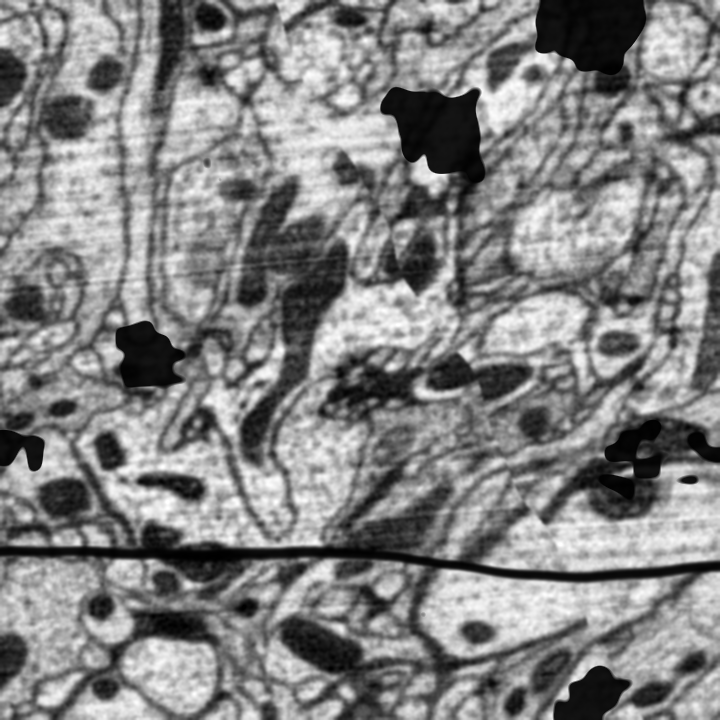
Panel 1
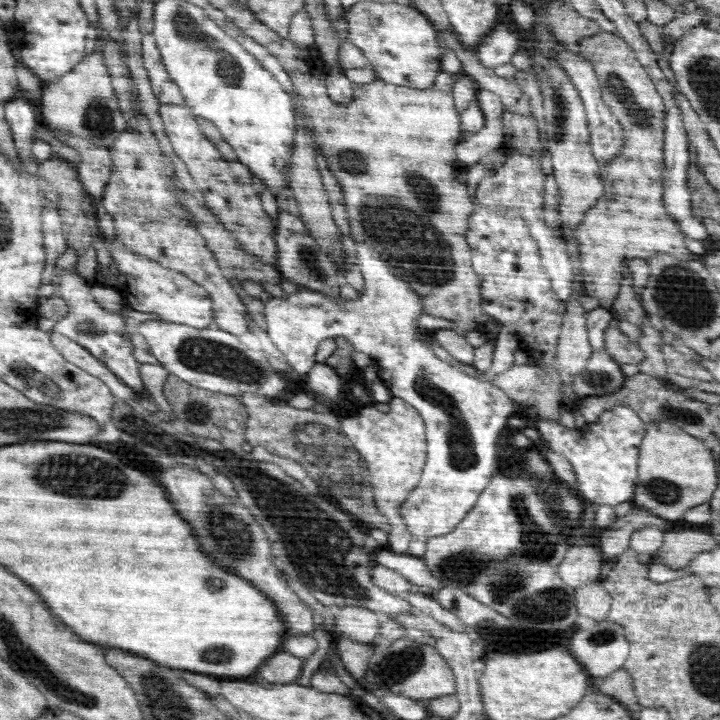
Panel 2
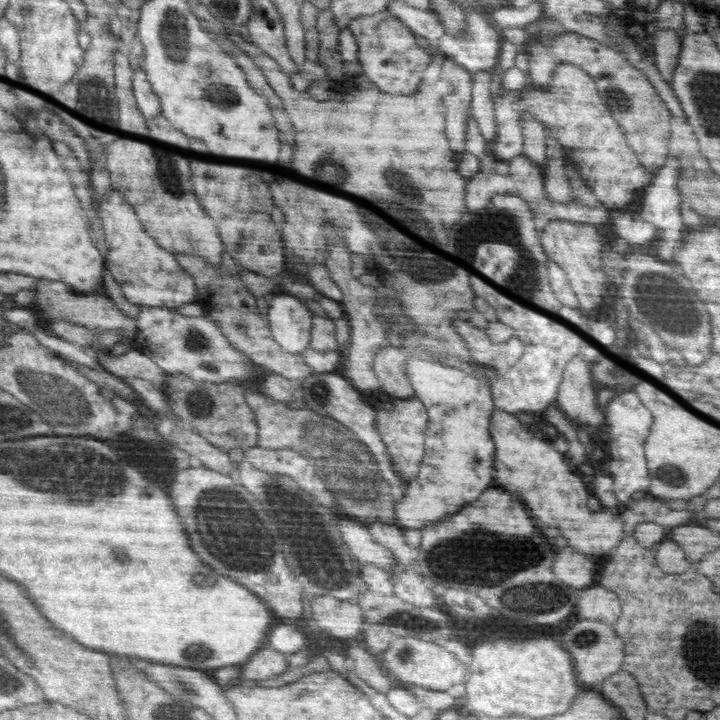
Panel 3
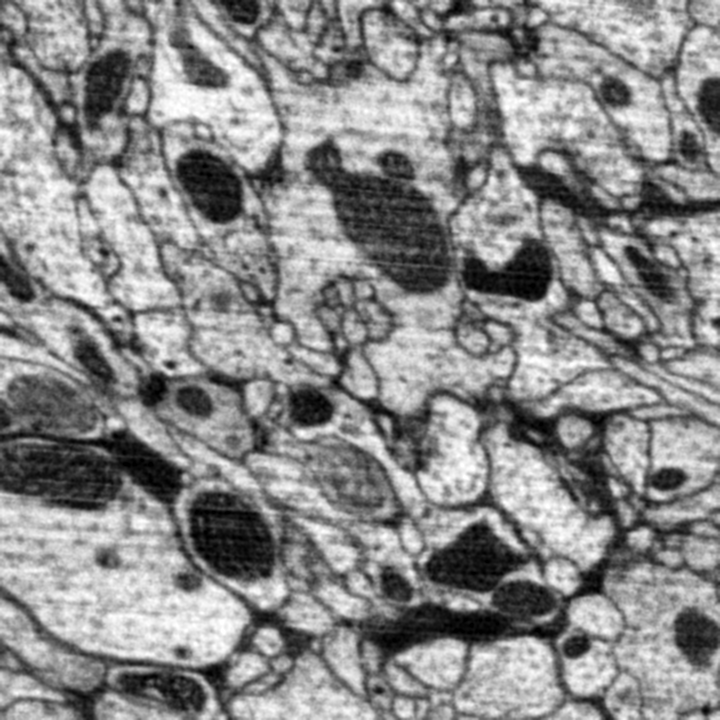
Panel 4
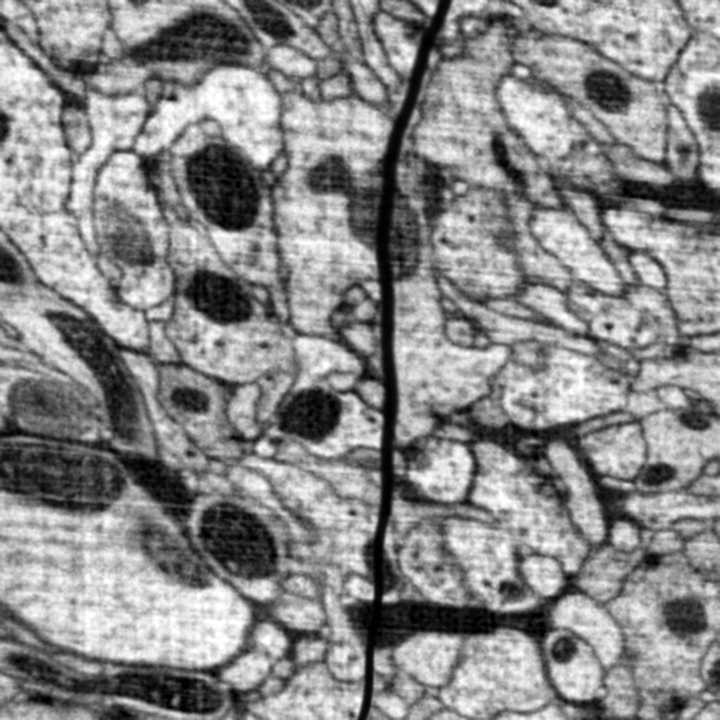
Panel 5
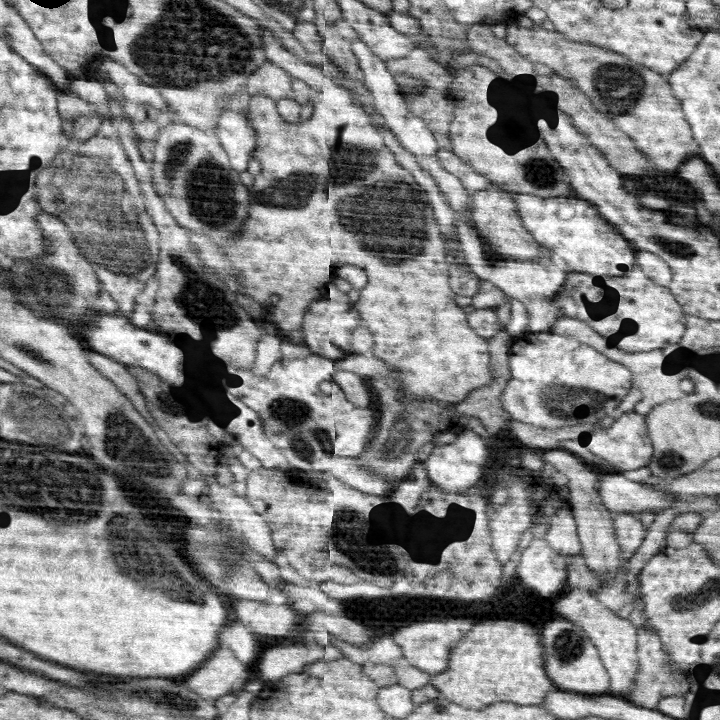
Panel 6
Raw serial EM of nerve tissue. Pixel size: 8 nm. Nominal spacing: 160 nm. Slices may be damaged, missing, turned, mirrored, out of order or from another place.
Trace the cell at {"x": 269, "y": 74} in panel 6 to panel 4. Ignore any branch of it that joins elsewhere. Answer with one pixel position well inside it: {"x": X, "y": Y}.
{"x": 274, "y": 37}

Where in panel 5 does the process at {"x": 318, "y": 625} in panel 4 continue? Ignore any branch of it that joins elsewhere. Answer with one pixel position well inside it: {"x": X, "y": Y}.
{"x": 292, "y": 611}

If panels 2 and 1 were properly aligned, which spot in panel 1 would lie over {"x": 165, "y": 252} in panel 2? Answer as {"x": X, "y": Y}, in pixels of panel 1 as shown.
{"x": 559, "y": 266}

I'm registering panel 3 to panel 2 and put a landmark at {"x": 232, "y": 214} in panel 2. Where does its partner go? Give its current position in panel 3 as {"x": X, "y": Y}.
{"x": 238, "y": 201}

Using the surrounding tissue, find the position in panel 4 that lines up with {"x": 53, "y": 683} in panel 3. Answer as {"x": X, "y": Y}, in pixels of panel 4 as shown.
{"x": 52, "y": 685}

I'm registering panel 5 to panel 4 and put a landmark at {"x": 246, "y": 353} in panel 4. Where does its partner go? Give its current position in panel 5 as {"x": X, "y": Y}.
{"x": 256, "y": 354}

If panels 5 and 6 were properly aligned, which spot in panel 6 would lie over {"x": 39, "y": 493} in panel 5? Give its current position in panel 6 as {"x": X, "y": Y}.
{"x": 33, "y": 500}

